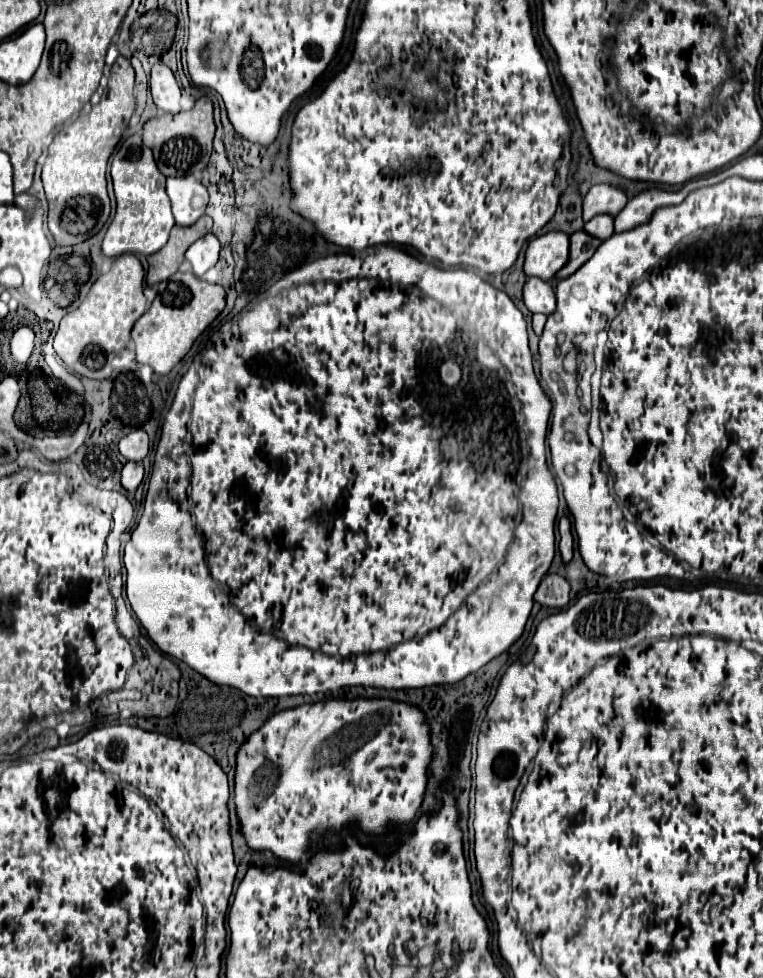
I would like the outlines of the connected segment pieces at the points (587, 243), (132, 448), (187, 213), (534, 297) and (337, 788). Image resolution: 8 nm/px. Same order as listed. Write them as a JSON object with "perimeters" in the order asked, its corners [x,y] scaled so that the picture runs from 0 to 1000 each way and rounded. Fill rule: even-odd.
{"perimeters":[[[[755,236],[747,240],[747,263],[744,269],[729,279],[729,285],[742,285],[744,281],[750,281],[758,273],[763,273],[784,255],[789,246],[765,238],[765,236]]],[[[178,439],[178,441],[173,441],[157,449],[155,459],[168,471],[186,471],[197,461],[194,445],[186,439]]],[[[252,179],[220,181],[218,197],[225,206],[231,230],[254,230],[267,220],[267,214],[273,210],[273,195]]],[[[695,283],[687,291],[687,310],[695,316],[695,320],[721,322],[729,316],[726,293],[718,287],[710,287],[705,283]]],[[[443,713],[443,715],[425,715],[417,719],[398,719],[398,721],[391,721],[388,725],[372,725],[372,727],[356,731],[341,745],[336,745],[336,749],[330,749],[330,754],[325,754],[325,758],[320,758],[320,762],[315,762],[315,766],[309,770],[307,825],[309,825],[309,835],[315,839],[315,848],[322,858],[322,864],[333,872],[349,870],[377,884],[393,884],[396,878],[406,872],[406,868],[412,864],[417,864],[419,858],[425,856],[425,852],[430,852],[430,850],[446,850],[451,846],[467,844],[480,854],[503,856],[503,854],[514,852],[519,846],[532,844],[535,839],[545,837],[545,833],[553,825],[553,819],[556,819],[556,811],[558,811],[558,803],[561,803],[561,784],[564,784],[566,774],[569,774],[569,764],[564,758],[561,731],[550,723],[529,719],[529,717],[495,715],[495,713],[469,713],[469,715],[456,717],[453,713]],[[438,756],[443,758],[443,764],[433,766],[433,772],[427,774],[427,778],[414,778],[414,770],[422,766],[422,762],[427,758],[438,758]]]]}

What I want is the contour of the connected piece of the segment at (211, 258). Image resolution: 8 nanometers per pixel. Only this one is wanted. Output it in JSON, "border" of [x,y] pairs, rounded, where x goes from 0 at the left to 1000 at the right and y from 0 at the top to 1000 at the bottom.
{"border":[[[278,238],[252,248],[249,255],[244,257],[244,265],[252,271],[252,279],[257,283],[265,283],[275,273],[286,269],[286,259],[288,259],[288,248]]]}

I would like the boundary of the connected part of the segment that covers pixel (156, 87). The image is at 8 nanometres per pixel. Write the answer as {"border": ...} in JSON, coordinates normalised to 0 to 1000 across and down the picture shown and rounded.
{"border":[[[204,64],[197,77],[197,95],[204,109],[215,116],[236,116],[236,89],[228,75],[215,64]]]}

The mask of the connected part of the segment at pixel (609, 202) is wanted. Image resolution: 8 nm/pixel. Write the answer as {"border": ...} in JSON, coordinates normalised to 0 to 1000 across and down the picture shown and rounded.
{"border":[[[779,189],[765,201],[765,218],[763,224],[773,226],[781,220],[802,220],[807,222],[820,210],[818,195],[799,189]]]}

